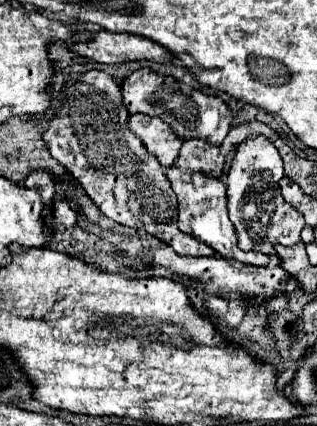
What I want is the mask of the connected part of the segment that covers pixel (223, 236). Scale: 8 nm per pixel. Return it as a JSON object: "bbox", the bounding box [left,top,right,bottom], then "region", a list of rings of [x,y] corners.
{"bbox":[166,167,270,266],"region":[[[174,167],[167,169],[166,175],[174,194],[176,194],[176,198],[178,198],[178,228],[182,232],[198,238],[200,242],[206,242],[208,246],[212,246],[224,258],[234,258],[234,260],[246,262],[250,266],[268,266],[268,262],[270,262],[268,254],[254,252],[254,250],[244,252],[244,250],[238,248],[236,232],[234,232],[234,226],[232,226],[232,222],[228,218],[226,186],[224,186],[222,180],[210,178],[206,174],[178,170],[178,168]]]}

